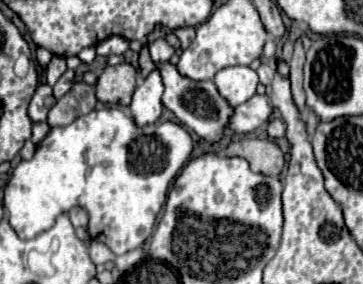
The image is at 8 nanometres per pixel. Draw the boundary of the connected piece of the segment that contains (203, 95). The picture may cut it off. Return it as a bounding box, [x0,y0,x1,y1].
[156,62,232,142]

